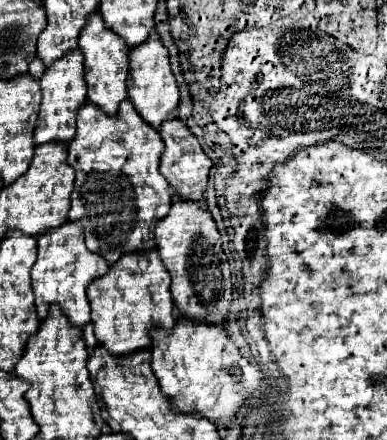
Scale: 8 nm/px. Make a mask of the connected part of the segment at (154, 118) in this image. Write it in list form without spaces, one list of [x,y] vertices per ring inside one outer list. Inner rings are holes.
[[[151,31],[151,37],[139,45],[139,49],[131,49],[129,53],[129,83],[127,83],[129,99],[133,101],[139,115],[155,129],[161,127],[161,123],[171,117],[179,105],[179,89],[175,83],[175,77],[169,67],[169,51],[161,43],[161,37],[157,31]]]

